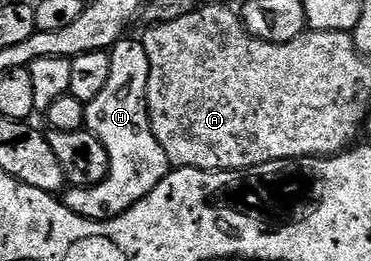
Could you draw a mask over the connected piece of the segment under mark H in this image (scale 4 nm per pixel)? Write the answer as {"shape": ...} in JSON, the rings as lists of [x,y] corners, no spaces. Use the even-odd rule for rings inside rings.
{"shape":[[[123,36],[109,51],[112,60],[112,73],[108,76],[108,84],[96,96],[96,100],[86,103],[85,129],[96,136],[100,144],[107,149],[110,160],[110,174],[100,184],[85,192],[70,192],[65,195],[67,208],[76,212],[76,216],[87,218],[93,222],[107,222],[119,218],[129,212],[136,203],[148,197],[166,179],[172,167],[164,148],[160,148],[160,140],[152,132],[150,113],[148,112],[148,80],[150,79],[150,61],[144,44],[137,38]]]}

